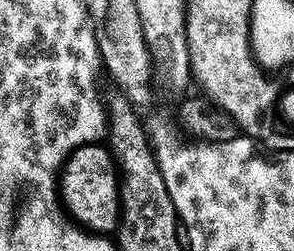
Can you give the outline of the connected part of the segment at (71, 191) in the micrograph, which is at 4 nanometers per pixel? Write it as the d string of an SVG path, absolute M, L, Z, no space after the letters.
M102 143L82 144L72 150L57 177L59 199L76 224L92 234L111 234L119 226L119 177L115 159Z

